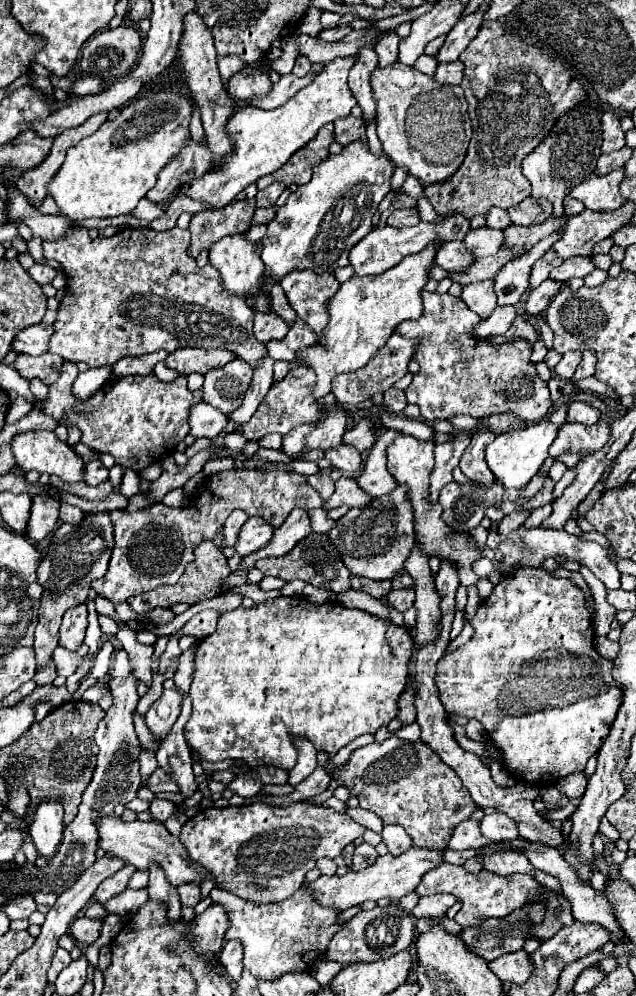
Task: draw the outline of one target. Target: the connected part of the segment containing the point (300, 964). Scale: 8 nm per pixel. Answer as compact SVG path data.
M213 888L209 892L215 904L221 904L229 910L231 928L225 934L225 940L241 940L245 950L245 970L249 970L257 980L279 980L279 976L295 970L311 970L311 964L325 956L331 936L339 932L345 922L339 922L341 910L321 908L321 904L303 890L297 890L291 898L277 904L253 904L241 900L239 896Z

